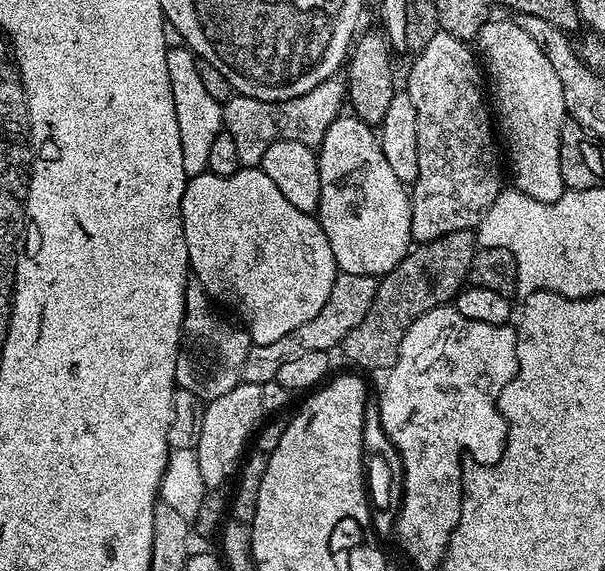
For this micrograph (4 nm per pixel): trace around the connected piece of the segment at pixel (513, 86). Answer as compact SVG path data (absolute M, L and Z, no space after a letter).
M489 18L479 31L478 43L477 51L481 56L482 66L490 82L491 79L495 82L493 107L497 112L497 127L501 132L502 142L503 139L507 142L507 155L511 158L511 175L515 178L514 190L533 197L533 201L557 201L565 190L561 181L561 125L563 120L568 118L565 93L561 93L561 81L553 65L549 65L549 57L541 53L537 41L533 41L533 37L529 37L529 33L525 33L525 29L521 29L518 22L511 20L510 23L507 19Z

